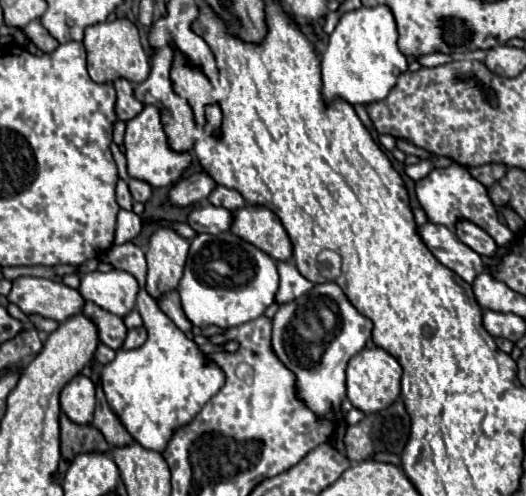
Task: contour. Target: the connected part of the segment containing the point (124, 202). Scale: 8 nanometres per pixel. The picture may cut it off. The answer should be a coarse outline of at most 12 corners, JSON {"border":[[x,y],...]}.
{"border":[[118,180],[118,206],[132,212],[132,194],[124,180]]}

